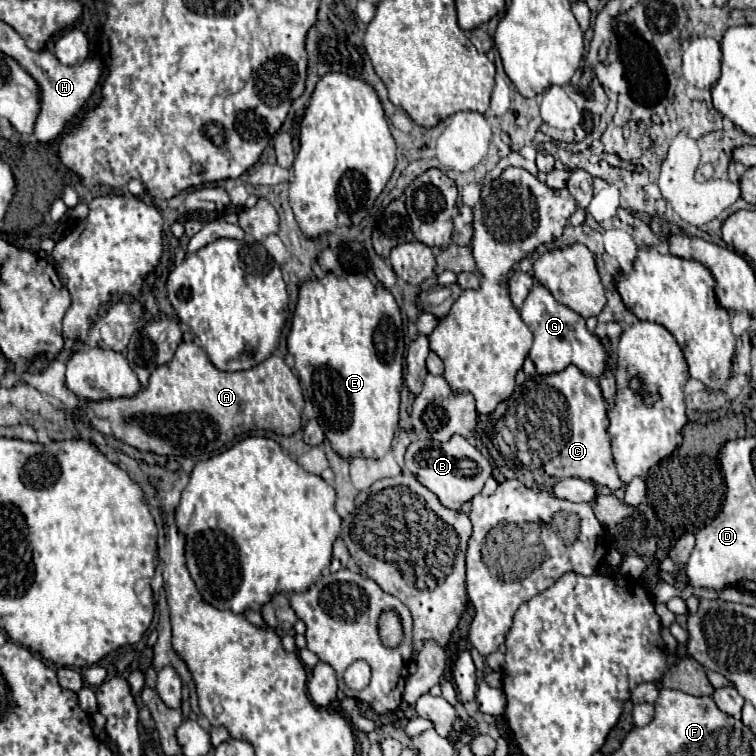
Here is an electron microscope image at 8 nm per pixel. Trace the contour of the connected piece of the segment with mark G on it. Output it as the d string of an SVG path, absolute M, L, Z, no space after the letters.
M534 284L534 288L528 292L522 310L520 310L522 320L528 324L528 328L534 334L534 346L530 348L528 356L536 366L538 374L558 374L564 368L568 368L570 364L574 364L584 376L590 378L600 378L610 362L610 352L606 350L606 346L602 344L602 340L592 334L586 328L586 320L572 312L570 308L566 308L564 304L560 304L546 286L542 284Z

